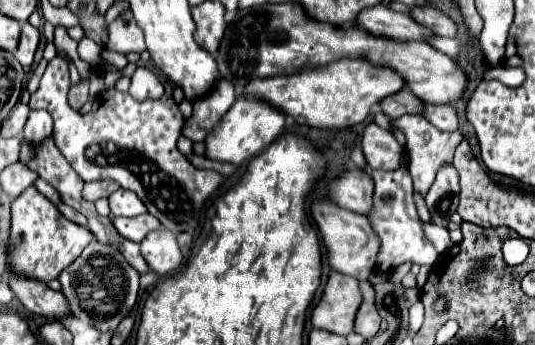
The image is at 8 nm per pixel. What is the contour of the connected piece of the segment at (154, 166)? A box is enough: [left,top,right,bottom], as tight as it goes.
[30,56,226,234]

